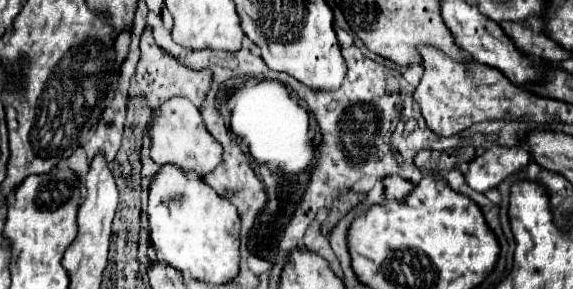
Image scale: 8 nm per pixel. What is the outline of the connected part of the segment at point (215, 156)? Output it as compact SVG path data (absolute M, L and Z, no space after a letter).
M174 98L166 102L160 110L154 110L158 118L150 124L150 136L152 136L152 160L160 166L174 164L184 172L196 172L200 178L204 178L208 172L212 172L222 162L222 144L210 136L202 122L200 110L186 98Z

